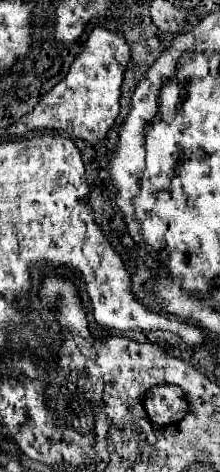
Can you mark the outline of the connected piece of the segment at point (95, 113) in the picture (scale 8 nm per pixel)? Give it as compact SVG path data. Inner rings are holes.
M96 27L90 33L82 53L70 65L70 71L64 77L64 81L54 85L28 113L28 131L54 129L68 137L86 139L92 143L100 141L106 135L106 131L114 125L120 113L118 107L120 85L128 61L130 61L130 47L122 39L122 35Z

